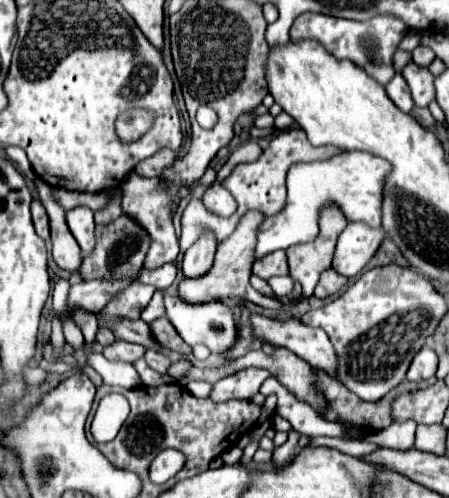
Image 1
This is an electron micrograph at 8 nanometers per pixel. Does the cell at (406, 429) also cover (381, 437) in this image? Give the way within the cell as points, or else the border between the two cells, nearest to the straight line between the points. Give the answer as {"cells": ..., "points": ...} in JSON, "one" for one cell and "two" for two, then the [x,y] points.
{"cells":"one","points":[[393,434]]}

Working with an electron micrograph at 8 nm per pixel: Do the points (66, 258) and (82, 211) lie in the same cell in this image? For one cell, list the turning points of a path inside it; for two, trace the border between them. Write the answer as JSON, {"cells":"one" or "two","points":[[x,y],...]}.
{"cells":"two","points":[[67,211],[66,221],[68,229],[71,230],[71,234],[79,243],[84,255]]}

